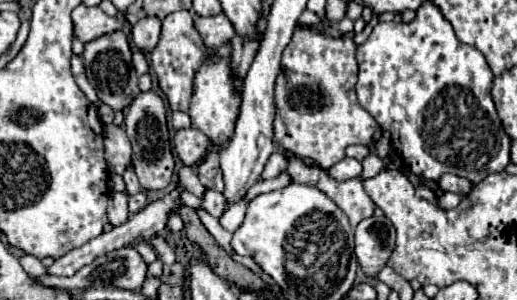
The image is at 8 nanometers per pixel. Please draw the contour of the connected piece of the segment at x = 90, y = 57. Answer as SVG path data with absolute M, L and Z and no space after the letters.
M122 31L108 33L104 37L98 37L90 43L84 45L84 67L86 67L86 77L90 85L96 89L98 97L102 103L110 105L114 111L122 111L128 107L136 95L140 95L138 89L138 75L132 65L132 51L128 45L128 37Z

